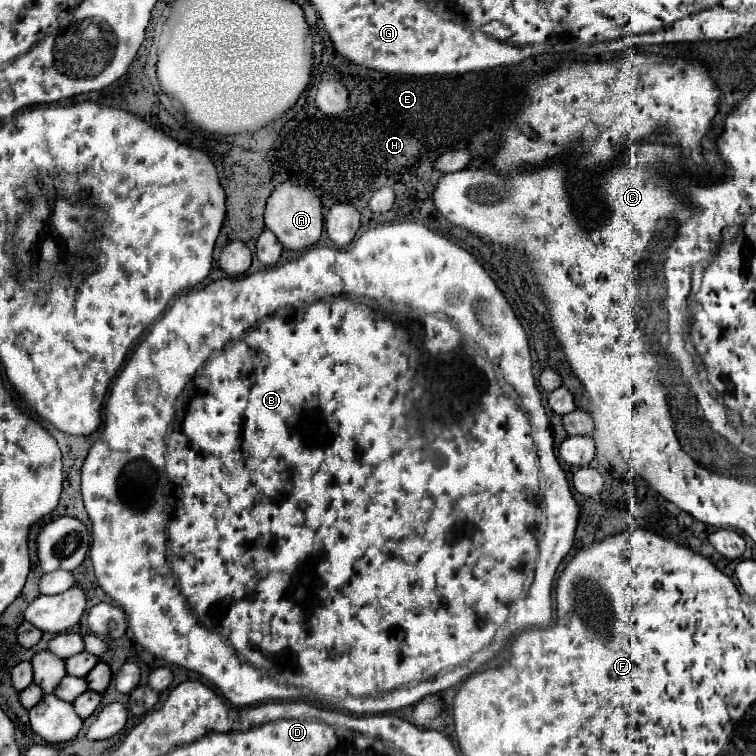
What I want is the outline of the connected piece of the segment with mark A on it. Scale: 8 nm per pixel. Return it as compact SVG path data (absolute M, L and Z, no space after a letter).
M297 182L279 184L265 206L265 228L271 230L287 250L297 252L313 246L323 234L323 208L319 196Z

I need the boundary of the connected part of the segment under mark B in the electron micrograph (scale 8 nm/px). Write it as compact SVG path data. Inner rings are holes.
M367 207L367 214L361 214L361 226L360 226L360 228L359 228L359 230L358 230L358 231L357 231L357 234L356 234L356 236L355 236L355 239L354 239L354 241L353 241L353 242L352 242L352 243L351 243L351 244L349 244L349 248L343 248L343 250L337 250L337 248L327 248L327 246L313 246L313 248L309 248L309 250L307 250L307 252L305 252L305 254L303 254L303 256L301 256L301 258L297 258L297 260L291 260L291 262L285 262L285 264L283 264L283 266L275 266L275 268L267 268L267 270L259 270L259 272L253 272L253 274L245 274L245 276L239 276L239 278L221 278L221 280L215 280L215 282L211 282L211 284L209 284L209 286L205 286L205 288L203 288L203 290L193 290L193 292L187 292L187 294L183 294L183 296L179 296L179 298L177 298L177 300L175 300L175 304L173 304L173 306L171 306L171 308L169 308L169 310L167 310L167 312L165 312L165 314L163 314L163 316L161 316L161 320L157 320L157 322L155 322L155 324L153 324L153 328L151 328L151 332L149 332L149 334L147 334L147 336L145 336L145 340L143 340L143 342L141 342L141 344L139 344L139 346L137 346L137 350L135 350L135 352L133 352L133 356L131 356L131 360L129 360L129 362L127 362L127 363L126 363L126 364L125 364L125 366L124 366L124 368L123 368L123 369L122 369L122 370L121 370L121 374L119 374L119 376L117 376L117 377L116 377L116 378L115 378L115 381L114 381L114 382L113 382L113 383L112 383L112 386L111 386L111 392L109 392L109 400L107 400L107 406L105 406L105 420L103 420L103 432L101 432L101 436L99 436L99 438L97 438L97 440L95 440L95 442L93 442L93 446L91 446L91 448L89 448L89 454L87 454L87 458L85 458L85 464L83 464L83 468L81 468L81 494L83 494L83 502L85 502L85 510L87 510L87 514L89 514L89 520L91 520L91 538L93 538L93 540L91 540L91 550L89 550L89 556L91 556L91 562L93 562L93 568L95 568L95 574L97 574L97 582L99 582L99 586L101 586L101 588L103 588L103 592L105 592L105 594L107 594L107 596L111 596L111 598L113 598L113 600L115 600L115 602L119 602L119 606L121 606L121 608L123 608L123 610L125 610L125 614L127 614L127 622L129 622L129 628L131 628L131 632L133 632L133 636L135 636L135 640L137 640L137 642L139 642L139 644L141 644L141 646L143 646L143 648L145 648L145 650L149 650L149 652L151 652L151 654L153 654L153 656L157 656L157 658L161 658L161 660L165 660L165 662L169 662L169 664L177 664L177 666L183 666L183 668L187 668L187 670L193 670L193 672L197 672L197 674L199 674L199 675L200 675L200 677L202 677L202 678L205 678L205 680L206 680L206 681L208 681L208 682L210 682L210 683L211 683L211 685L212 685L212 686L214 686L214 687L215 687L215 688L219 688L219 690L221 690L221 694L223 694L223 696L225 696L225 698L227 698L227 700L229 700L229 702L231 702L231 704L235 704L235 706L241 706L241 708L243 708L243 706L251 706L251 704L261 704L261 702L269 702L269 700L275 700L275 702L277 702L277 700L302 700L302 701L305 701L305 702L307 702L307 703L310 703L310 704L312 704L312 703L313 703L313 704L315 704L315 705L316 705L316 706L318 706L318 707L321 707L321 706L322 706L322 707L329 707L329 708L330 708L330 709L333 709L333 710L340 710L340 711L344 711L344 710L346 710L346 711L348 711L348 712L351 712L351 713L353 713L353 714L367 714L367 712L375 712L375 714L381 714L381 712L391 712L391 710L397 710L397 708L403 708L403 706L409 706L409 704L415 704L415 702L417 702L417 700L421 700L421 698L423 698L423 696L427 696L427 694L433 694L433 692L441 692L441 690L445 690L445 688L449 688L449 686L455 686L455 684L459 684L459 682L461 682L461 680L465 680L465 678L467 678L467 676L469 676L469 674L474 674L474 673L476 673L476 672L477 672L477 671L481 671L481 670L484 670L484 669L485 669L485 668L486 668L486 665L487 665L487 662L489 662L489 660L493 660L493 659L496 659L496 658L497 658L497 657L499 657L499 656L500 656L500 655L501 655L501 654L502 654L502 653L503 653L503 650L504 650L504 648L505 648L505 645L506 645L506 643L507 643L507 641L508 641L508 640L509 640L509 638L510 638L510 637L511 637L511 636L512 636L512 637L513 637L513 636L515 636L515 635L516 635L516 634L517 634L517 633L518 633L518 632L520 632L520 631L521 631L521 630L523 630L523 628L529 628L529 626L545 626L545 624L549 624L549 620L551 620L551 582L553 582L553 576L555 576L555 572L557 572L557 568L559 568L559 564L561 564L561 560L563 560L563 558L565 558L565 554L567 554L567 552L569 552L569 550L571 550L571 546L573 546L573 538L575 538L575 526L577 526L577 516L579 516L579 508L577 508L577 502L575 502L575 498L573 498L573 494L571 494L571 488L569 488L569 484L567 484L567 480L565 480L565 474L563 474L563 470L561 470L561 466L559 466L559 462L557 462L557 458L555 458L555 452L553 452L553 432L551 432L551 428L549 428L549 418L547 418L547 414L545 414L545 408L543 408L543 402L541 402L541 394L540 394L540 392L539 392L539 390L538 390L538 388L537 388L537 385L536 385L536 383L535 383L535 377L534 377L534 375L533 375L533 372L532 372L532 359L531 359L531 354L530 354L530 349L529 349L529 344L527 344L527 336L525 336L525 332L523 332L523 326L521 326L521 324L519 324L519 320L517 320L517 318L515 318L515 314L513 314L513 310L511 310L511 306L509 306L509 302L507 302L507 300L505 300L505 296L503 296L503 294L501 294L501 292L499 292L499 288L497 288L497 286L495 286L495 282L493 282L493 280L491 280L491 278L489 278L489 274L487 274L487 272L485 272L485 270L483 270L483 266L481 266L481 264L479 264L479 262L477 262L477 260L475 260L475 258L473 258L473 256L471 256L471 254L469 254L469 252L467 252L467 250L463 250L463 248L459 248L459 246L455 246L455 244L453 244L453 242L449 242L449 240L447 240L447 238L445 238L445 236L441 236L441 234L435 234L435 232L431 232L431 230L429 230L429 228L427 228L427 226L423 226L423 224L417 224L417 222L403 222L403 221L400 221L400 222L399 222L399 224L398 224L398 222L397 222L397 223L395 223L395 222L391 222L391 223L388 223L388 224L385 224L385 225L382 225L382 226L378 226L378 225L376 225L376 226L375 226L375 227L372 227L372 226L371 226L371 225L370 225L370 223L369 223L369 221L371 221L371 220L370 220L370 219L371 219L371 218L372 218L372 217L373 217L373 214L372 214L372 212L371 212L371 211L369 211L369 210L368 210L368 207ZM527 572L534 572L534 577L533 577L533 579L531 579L531 578L530 578L530 577L529 577L529 579L528 579L528 578L527 578ZM305 606L313 606L313 612L311 612L311 614L301 614L301 608L305 608ZM465 660L469 660L469 664L463 664L463 666L459 666L459 668L455 668L455 670L451 670L451 672L447 672L447 674L445 674L445 676L443 676L443 674L439 674L439 676L435 676L435 674L437 674L437 672L439 672L439 670L443 670L443 668L451 668L451 666L457 666L457 664L461 664L461 662L465 662Z

